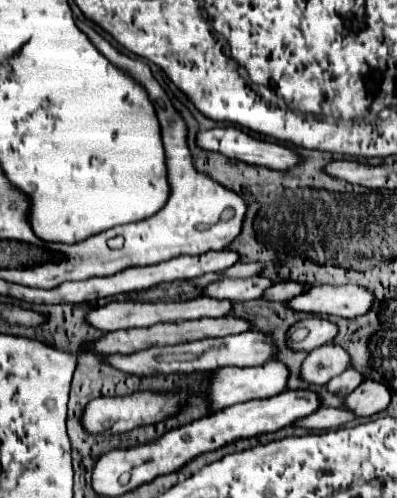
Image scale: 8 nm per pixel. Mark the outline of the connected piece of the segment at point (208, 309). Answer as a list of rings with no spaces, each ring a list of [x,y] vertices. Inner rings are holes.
[[[195,297],[189,301],[177,301],[177,303],[133,303],[133,301],[113,301],[105,307],[97,307],[87,315],[87,321],[101,329],[101,331],[115,331],[115,329],[131,329],[131,327],[151,327],[155,323],[177,323],[177,321],[191,321],[201,317],[223,317],[233,311],[231,301],[215,299],[215,297]]]

